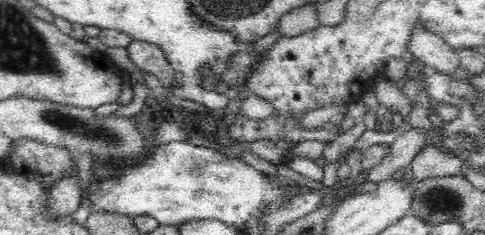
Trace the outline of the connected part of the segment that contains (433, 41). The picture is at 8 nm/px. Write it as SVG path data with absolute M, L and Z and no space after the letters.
M417 26L410 35L408 51L415 59L447 75L459 67L459 54L441 36L435 32Z

